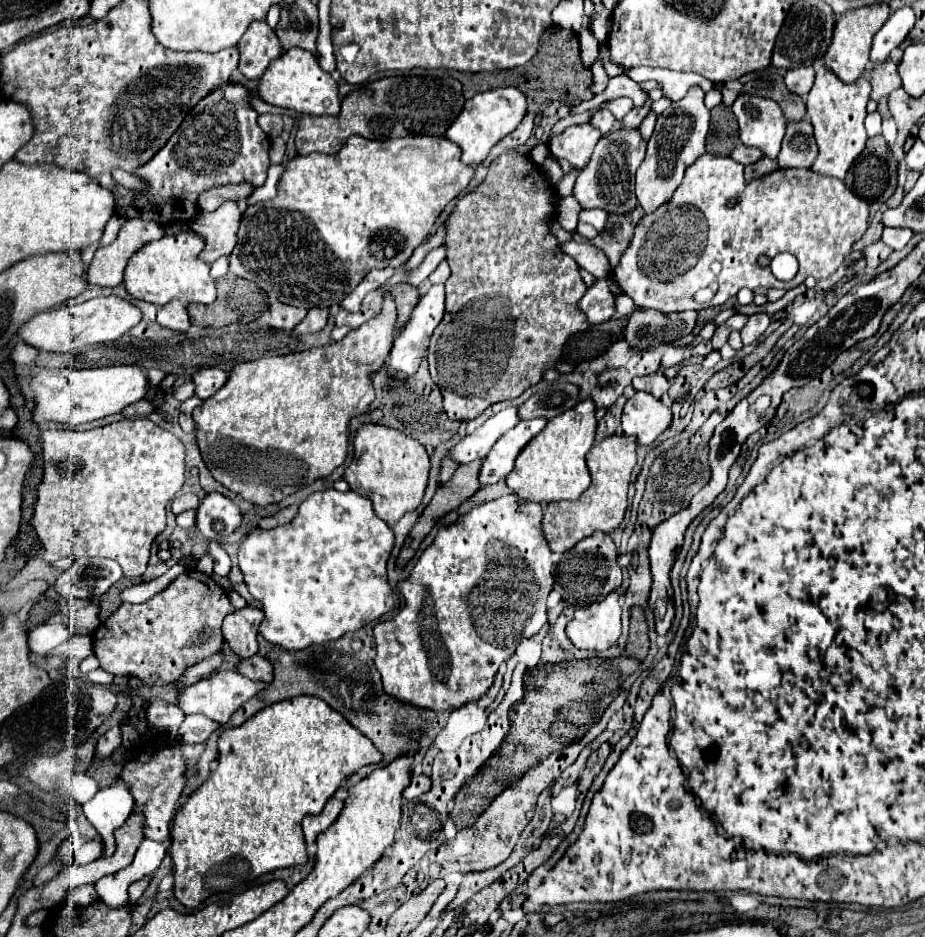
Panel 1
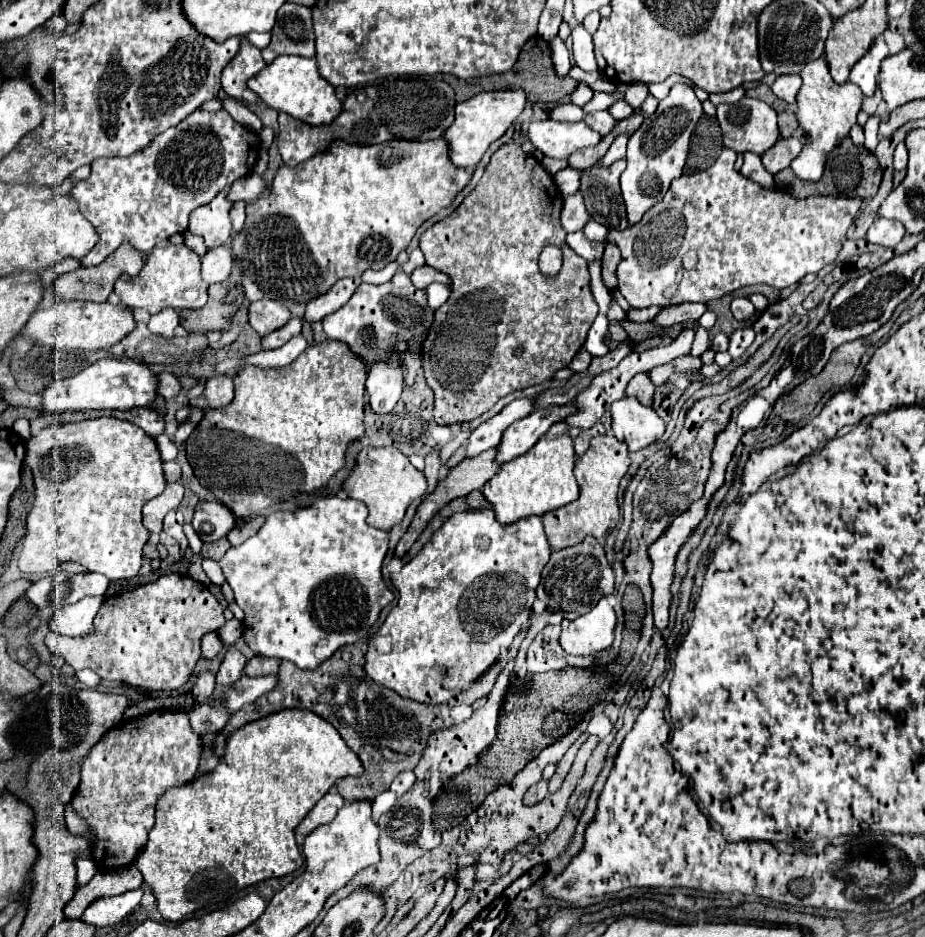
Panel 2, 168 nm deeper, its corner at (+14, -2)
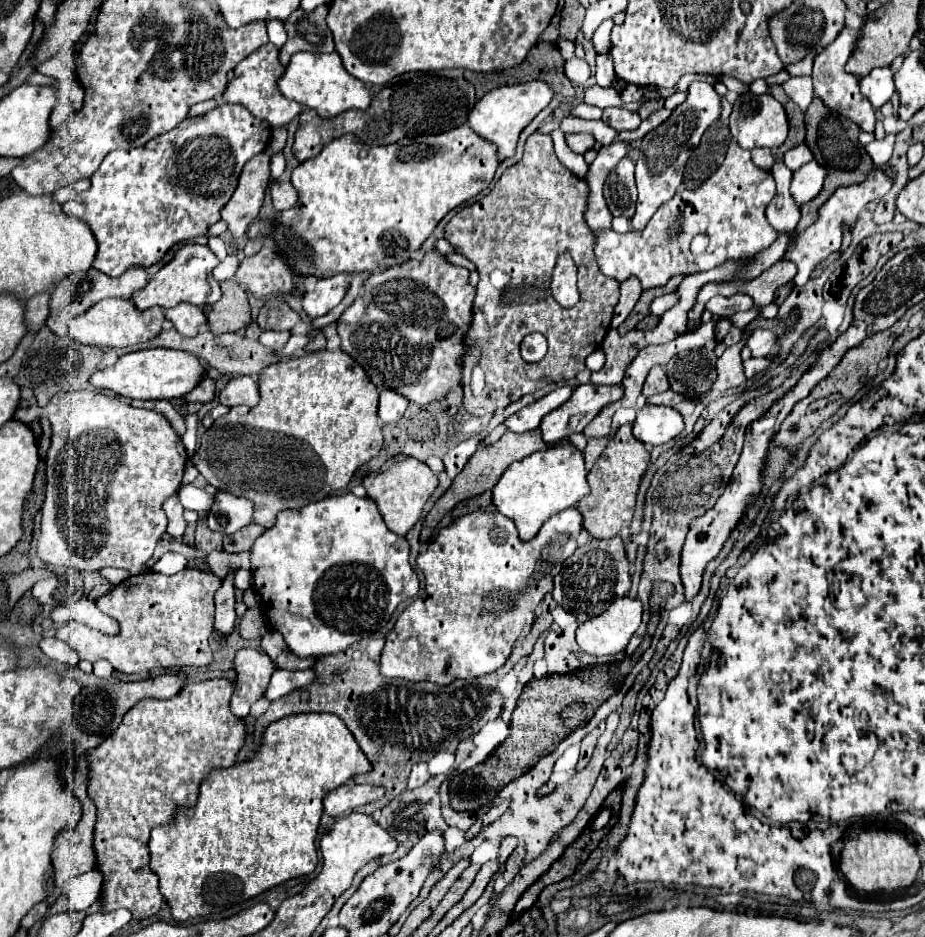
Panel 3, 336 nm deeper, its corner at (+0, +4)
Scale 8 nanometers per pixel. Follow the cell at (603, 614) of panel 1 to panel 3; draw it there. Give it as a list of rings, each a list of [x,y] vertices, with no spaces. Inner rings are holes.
[[[617,597],[605,613],[579,625],[577,643],[589,655],[621,653],[641,623],[643,605],[639,599]]]

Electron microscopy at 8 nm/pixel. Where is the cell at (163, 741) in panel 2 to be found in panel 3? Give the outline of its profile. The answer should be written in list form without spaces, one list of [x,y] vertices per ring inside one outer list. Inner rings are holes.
[[[209,679],[201,683],[187,683],[171,699],[139,701],[131,713],[125,713],[123,723],[93,751],[89,751],[89,795],[97,805],[97,823],[93,829],[93,851],[97,871],[103,875],[99,911],[125,907],[133,919],[147,919],[157,915],[163,895],[159,893],[159,879],[149,867],[149,833],[153,827],[167,825],[179,807],[195,807],[199,785],[219,767],[231,767],[241,751],[247,727],[245,721],[231,713],[229,701],[235,691],[233,679]]]

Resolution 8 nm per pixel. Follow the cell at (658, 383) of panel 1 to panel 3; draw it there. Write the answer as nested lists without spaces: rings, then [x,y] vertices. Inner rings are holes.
[[[653,367],[651,371],[649,371],[649,375],[647,375],[647,381],[645,381],[645,385],[643,385],[643,395],[645,397],[651,397],[651,395],[655,395],[655,393],[663,393],[663,391],[667,391],[669,389],[669,381],[667,381],[667,375],[665,375],[665,371],[663,371],[663,367]]]

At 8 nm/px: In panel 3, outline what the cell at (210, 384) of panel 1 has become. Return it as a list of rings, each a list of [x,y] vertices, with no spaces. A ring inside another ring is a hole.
[[[243,375],[243,377],[231,379],[225,385],[225,389],[219,393],[219,403],[227,407],[235,407],[235,405],[255,407],[259,403],[259,385],[255,377]]]

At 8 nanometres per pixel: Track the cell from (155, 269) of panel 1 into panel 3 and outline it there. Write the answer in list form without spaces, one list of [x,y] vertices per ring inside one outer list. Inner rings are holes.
[[[185,245],[177,251],[177,255],[163,269],[159,269],[159,273],[155,273],[149,279],[147,289],[141,289],[133,295],[133,303],[137,305],[139,311],[145,311],[153,305],[159,305],[159,307],[165,307],[165,309],[171,309],[179,303],[191,303],[195,307],[213,305],[221,297],[219,281],[211,273],[217,263],[219,263],[219,259],[211,253],[209,247],[205,247],[205,245]]]

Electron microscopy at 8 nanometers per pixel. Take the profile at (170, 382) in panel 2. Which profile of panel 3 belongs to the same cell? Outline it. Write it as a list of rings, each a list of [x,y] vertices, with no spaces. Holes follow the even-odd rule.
[[[205,377],[191,393],[185,395],[185,401],[187,403],[201,403],[201,405],[205,405],[205,403],[211,403],[215,399],[215,395],[217,395],[215,379]]]

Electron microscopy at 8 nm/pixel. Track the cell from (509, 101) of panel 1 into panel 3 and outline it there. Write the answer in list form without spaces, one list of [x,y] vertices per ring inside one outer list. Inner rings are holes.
[[[529,81],[529,83],[519,83],[519,85],[497,87],[475,103],[473,111],[469,113],[469,125],[475,133],[479,133],[481,137],[489,139],[491,143],[499,147],[501,159],[513,157],[519,133],[535,119],[535,115],[539,115],[541,109],[549,105],[551,99],[553,99],[553,89],[545,81]]]

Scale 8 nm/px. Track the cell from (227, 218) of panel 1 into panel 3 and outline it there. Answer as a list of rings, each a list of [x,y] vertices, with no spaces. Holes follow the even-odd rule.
[[[281,125],[279,129],[273,129],[271,131],[271,139],[269,139],[269,145],[267,149],[263,149],[263,153],[255,155],[253,159],[247,161],[247,165],[243,167],[241,171],[241,177],[239,177],[239,185],[233,193],[233,197],[229,199],[229,203],[221,209],[221,219],[229,223],[229,233],[233,237],[241,237],[247,227],[251,225],[251,221],[257,217],[261,205],[263,205],[263,197],[265,197],[265,191],[267,191],[267,185],[271,183],[271,169],[269,169],[269,163],[271,163],[271,155],[283,151],[287,143],[287,125]]]

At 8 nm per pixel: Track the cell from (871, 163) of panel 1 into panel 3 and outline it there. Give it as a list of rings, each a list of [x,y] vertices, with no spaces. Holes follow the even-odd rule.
[[[819,97],[813,99],[813,103],[809,105],[807,113],[805,113],[805,129],[807,129],[807,147],[811,149],[813,157],[819,161],[819,165],[823,165],[827,169],[827,181],[823,183],[823,189],[821,193],[807,205],[803,205],[801,209],[801,221],[797,227],[807,227],[815,221],[817,217],[817,211],[819,207],[839,189],[839,187],[845,187],[845,185],[855,185],[855,183],[861,183],[865,179],[865,175],[869,173],[869,169],[873,169],[875,165],[871,163],[867,151],[863,149],[863,145],[859,143],[859,127],[845,119],[845,117],[839,117],[839,113],[831,113],[823,101]]]

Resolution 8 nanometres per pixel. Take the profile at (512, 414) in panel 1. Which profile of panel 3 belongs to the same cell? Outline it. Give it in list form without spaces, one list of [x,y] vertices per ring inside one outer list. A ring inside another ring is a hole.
[[[565,385],[565,387],[557,387],[555,391],[547,393],[545,397],[541,397],[539,401],[523,407],[521,411],[517,411],[515,415],[511,415],[505,425],[509,431],[515,431],[515,433],[525,433],[525,431],[533,431],[539,427],[541,419],[551,413],[553,409],[561,407],[565,401],[569,401],[573,393],[573,387]]]

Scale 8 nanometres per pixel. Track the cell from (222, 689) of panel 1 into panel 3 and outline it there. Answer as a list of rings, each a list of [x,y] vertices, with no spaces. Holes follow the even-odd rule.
[[[279,669],[279,671],[273,673],[265,697],[269,701],[275,701],[275,699],[285,697],[287,693],[291,693],[295,689],[305,689],[307,685],[311,685],[313,679],[315,679],[313,669],[307,669],[307,671],[287,671],[287,669]]]

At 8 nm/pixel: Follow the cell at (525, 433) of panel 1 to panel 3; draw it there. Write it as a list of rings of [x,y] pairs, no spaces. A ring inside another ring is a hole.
[[[587,383],[587,385],[575,387],[567,405],[555,409],[555,413],[549,413],[541,421],[543,441],[557,443],[573,433],[581,433],[603,407],[619,401],[623,393],[625,391],[621,385]]]

